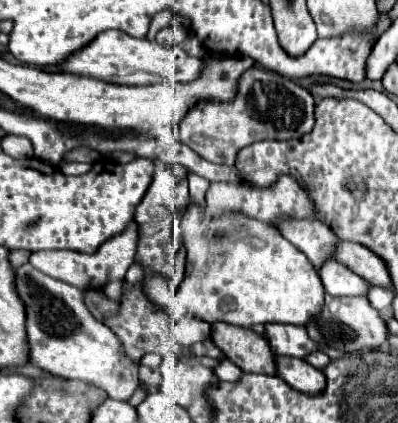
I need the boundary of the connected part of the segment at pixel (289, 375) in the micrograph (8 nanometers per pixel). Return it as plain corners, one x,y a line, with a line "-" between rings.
276,355
276,375
282,377
290,387
302,391
302,393
320,393
326,385
326,379
322,371
308,365
304,359
292,359
292,357
278,357

